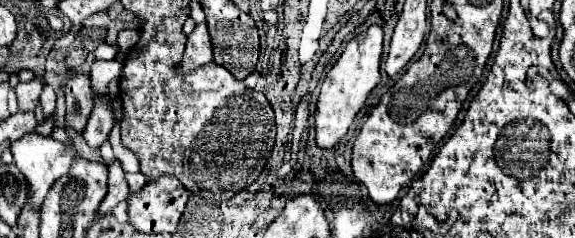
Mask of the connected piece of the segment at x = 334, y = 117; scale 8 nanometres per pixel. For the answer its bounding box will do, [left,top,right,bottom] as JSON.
[316,25,384,149]

